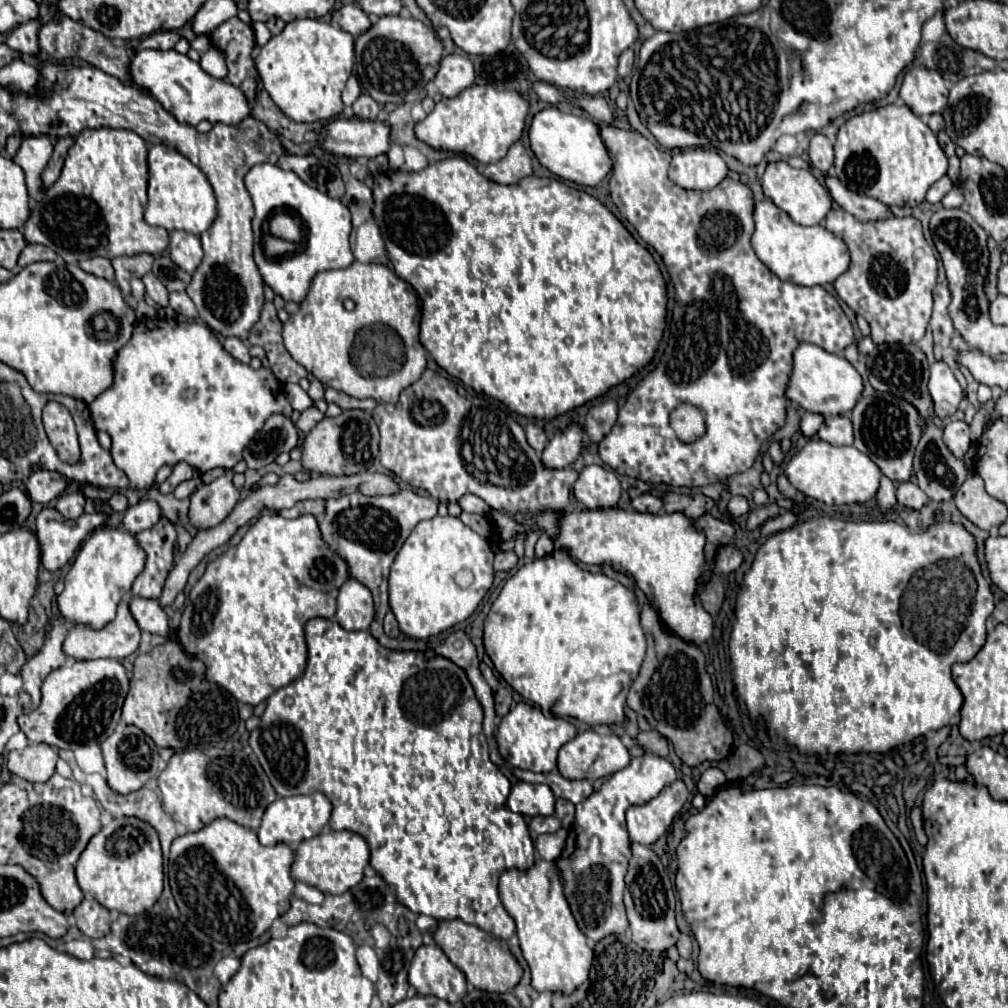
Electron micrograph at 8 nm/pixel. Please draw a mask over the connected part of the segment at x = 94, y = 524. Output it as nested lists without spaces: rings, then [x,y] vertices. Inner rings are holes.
[[[42,508],[36,516],[36,536],[40,542],[44,568],[54,572],[68,564],[80,548],[86,534],[104,526],[106,520],[108,514],[104,512],[82,514],[76,520],[66,520],[56,508]]]

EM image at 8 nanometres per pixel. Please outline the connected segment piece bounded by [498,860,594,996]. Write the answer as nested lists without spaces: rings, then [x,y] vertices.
[[[538,860],[526,872],[506,870],[500,876],[498,894],[506,912],[516,922],[522,956],[530,966],[532,988],[536,992],[560,992],[566,996],[576,992],[588,980],[594,954],[562,896],[562,878],[556,864]]]

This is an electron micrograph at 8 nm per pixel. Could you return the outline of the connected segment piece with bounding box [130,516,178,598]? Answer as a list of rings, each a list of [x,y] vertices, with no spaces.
[[[164,516],[150,530],[142,530],[136,534],[138,546],[146,552],[146,566],[130,588],[132,596],[160,598],[166,576],[174,566],[176,540],[178,538],[174,524]]]

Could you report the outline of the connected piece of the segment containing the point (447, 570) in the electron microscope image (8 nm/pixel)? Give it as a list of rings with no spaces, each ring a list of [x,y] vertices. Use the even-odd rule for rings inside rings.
[[[436,516],[430,518],[428,524],[422,520],[400,548],[388,578],[390,608],[402,634],[414,640],[426,640],[468,618],[494,582],[492,560],[494,552],[488,540],[466,528],[460,518]],[[464,568],[476,576],[476,586],[468,590],[462,590],[454,580],[454,576]]]

